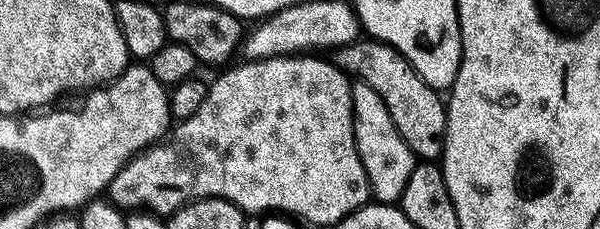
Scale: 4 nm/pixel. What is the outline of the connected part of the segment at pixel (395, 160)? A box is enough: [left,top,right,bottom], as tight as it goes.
[352,81,418,204]

